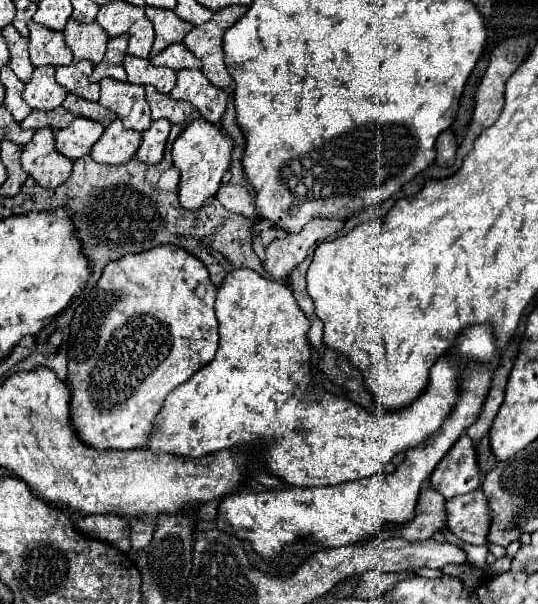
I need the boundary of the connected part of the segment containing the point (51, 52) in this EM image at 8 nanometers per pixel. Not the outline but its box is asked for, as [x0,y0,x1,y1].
[28,22,72,66]

